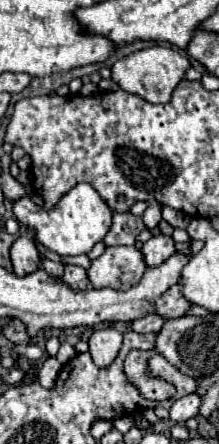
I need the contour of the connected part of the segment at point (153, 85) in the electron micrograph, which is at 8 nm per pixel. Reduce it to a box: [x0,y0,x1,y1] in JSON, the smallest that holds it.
[111,46,189,104]

